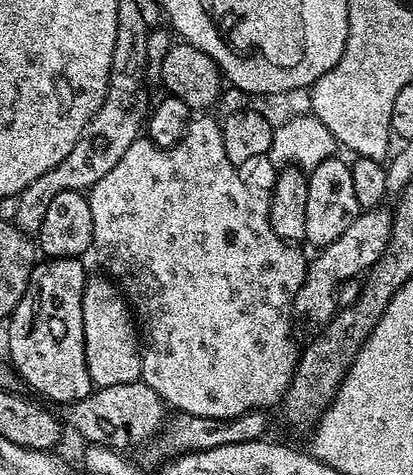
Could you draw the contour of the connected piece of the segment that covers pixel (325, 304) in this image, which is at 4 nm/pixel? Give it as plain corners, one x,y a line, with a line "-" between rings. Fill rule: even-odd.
383,207
361,211
340,237
319,249
308,261
308,273
292,303
292,315
311,330
325,328
336,311
336,291
347,280
363,277
382,258
392,233
392,212

